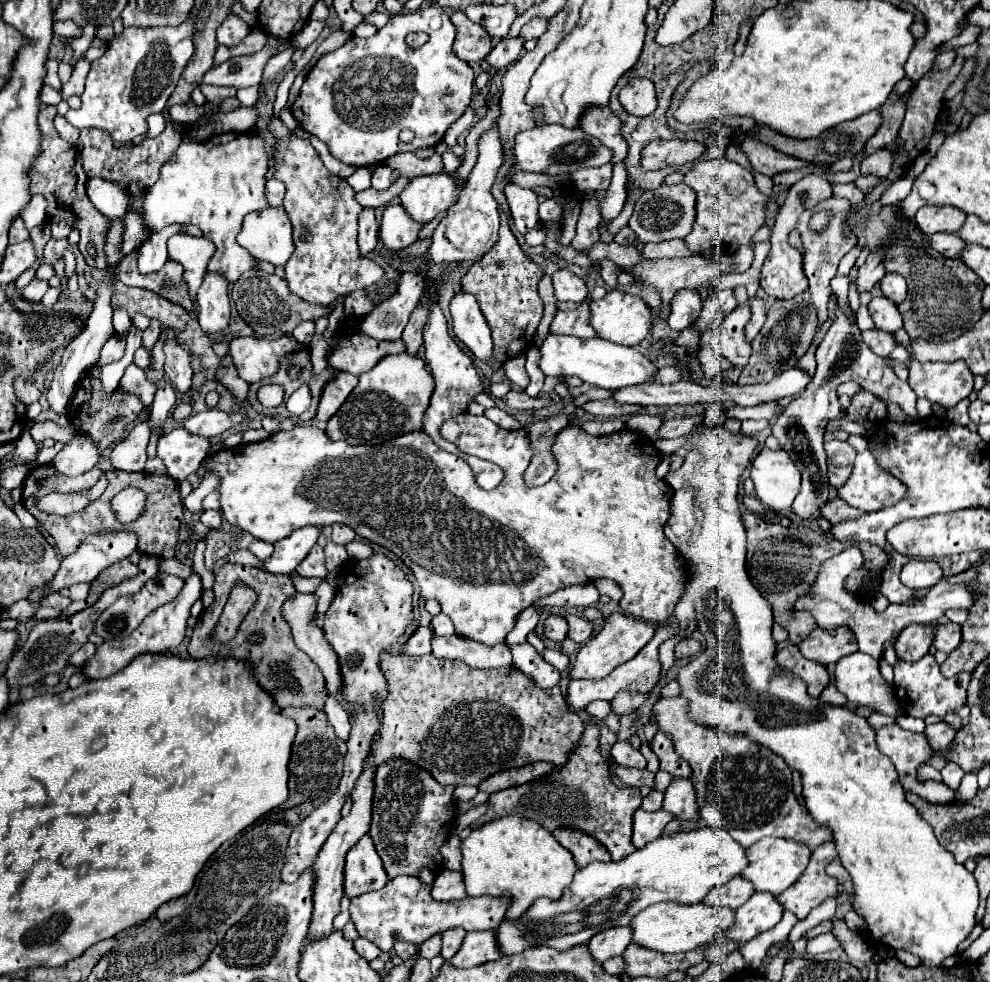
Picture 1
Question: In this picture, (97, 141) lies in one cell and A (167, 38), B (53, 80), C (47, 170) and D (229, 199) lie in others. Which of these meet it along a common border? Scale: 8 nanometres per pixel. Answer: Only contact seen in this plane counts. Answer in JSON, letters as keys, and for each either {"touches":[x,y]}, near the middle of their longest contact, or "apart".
{"A":{"touches":[108,133]},"B":"apart","C":{"touches":[82,165]},"D":{"touches":[165,161]}}

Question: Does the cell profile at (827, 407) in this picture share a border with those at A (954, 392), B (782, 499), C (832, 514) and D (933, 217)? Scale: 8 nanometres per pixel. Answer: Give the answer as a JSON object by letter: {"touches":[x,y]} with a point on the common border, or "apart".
{"A":{"touches":[912,389]},"B":{"touches":[799,470]},"C":{"touches":[822,506]},"D":"apart"}

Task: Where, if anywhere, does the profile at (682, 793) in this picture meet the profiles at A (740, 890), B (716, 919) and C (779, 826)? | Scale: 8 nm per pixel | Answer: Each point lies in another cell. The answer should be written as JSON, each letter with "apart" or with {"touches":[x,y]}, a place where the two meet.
{"A":"apart","B":"apart","C":{"touches":[696,799]}}

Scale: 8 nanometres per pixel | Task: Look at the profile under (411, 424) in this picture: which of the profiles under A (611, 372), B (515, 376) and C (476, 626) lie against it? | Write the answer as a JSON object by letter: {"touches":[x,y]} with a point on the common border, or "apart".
{"A":"apart","B":"apart","C":{"touches":[368,444]}}

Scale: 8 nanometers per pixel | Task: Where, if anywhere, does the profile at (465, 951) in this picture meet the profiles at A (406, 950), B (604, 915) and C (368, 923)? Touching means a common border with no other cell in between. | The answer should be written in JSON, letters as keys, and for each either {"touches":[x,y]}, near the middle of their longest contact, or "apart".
{"A":"apart","B":{"touches":[496,943]},"C":{"touches":[481,930]}}

